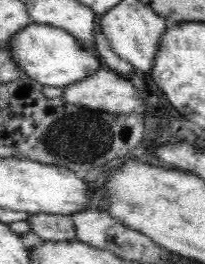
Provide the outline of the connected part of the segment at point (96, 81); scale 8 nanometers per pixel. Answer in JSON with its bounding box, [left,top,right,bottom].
[62,66,149,113]

